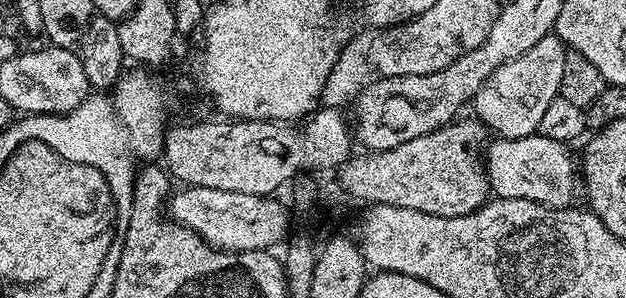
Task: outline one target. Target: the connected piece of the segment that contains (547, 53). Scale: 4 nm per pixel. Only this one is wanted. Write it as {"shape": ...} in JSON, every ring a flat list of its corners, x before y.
{"shape":[[549,35,533,43,533,47,525,51,525,55,517,55,517,59,497,67,497,71,493,71,489,79,485,79,475,95,474,116,500,138,521,139,523,136,538,134,539,124,549,103,553,103,553,99,559,96,561,74,568,51,562,39]]}

